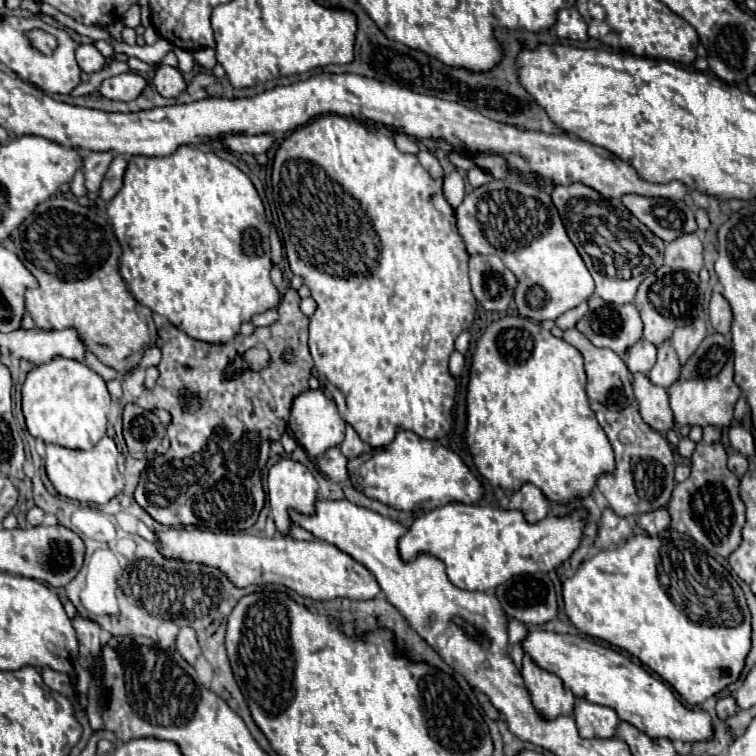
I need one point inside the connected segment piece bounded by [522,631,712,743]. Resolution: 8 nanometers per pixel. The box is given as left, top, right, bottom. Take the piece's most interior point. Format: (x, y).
(588, 669)

